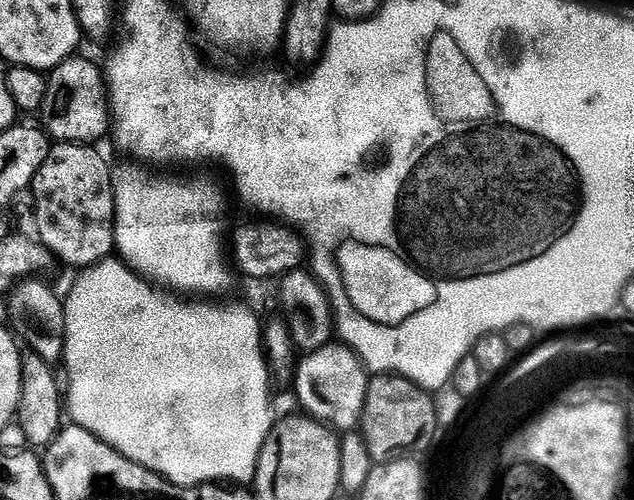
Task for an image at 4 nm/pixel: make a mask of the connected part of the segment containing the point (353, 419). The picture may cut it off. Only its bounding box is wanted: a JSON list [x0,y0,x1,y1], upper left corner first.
[293,341,369,433]

